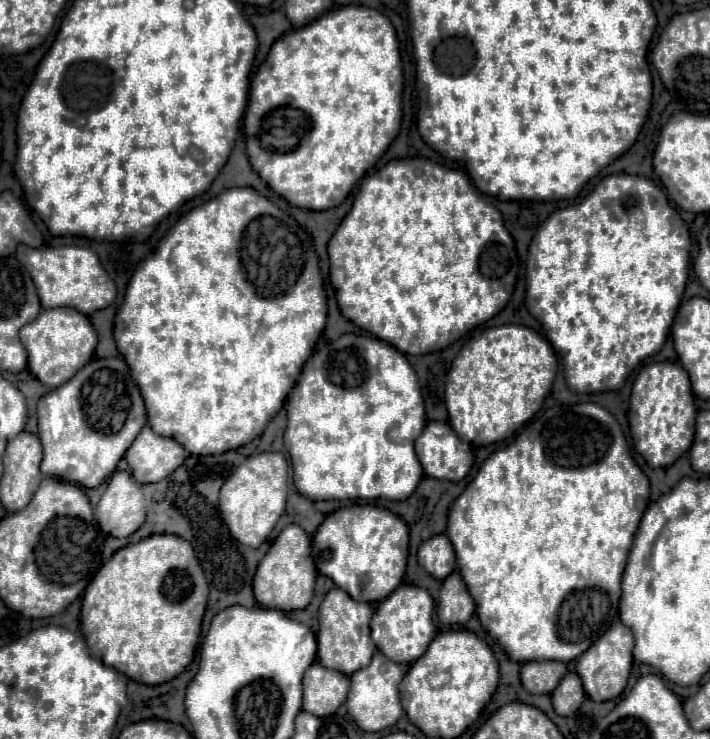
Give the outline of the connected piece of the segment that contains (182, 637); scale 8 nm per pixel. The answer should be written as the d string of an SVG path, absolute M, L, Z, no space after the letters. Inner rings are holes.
M154 534L138 544L120 548L88 584L82 600L82 634L96 660L116 668L142 684L162 684L178 676L194 658L202 616L208 600L208 582L192 546L174 534Z

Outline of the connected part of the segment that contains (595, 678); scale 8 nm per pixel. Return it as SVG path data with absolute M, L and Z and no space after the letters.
M616 622L578 658L576 674L582 678L582 686L588 698L592 698L594 702L604 702L622 694L632 668L632 648L634 648L632 630L628 630L628 626L624 626L622 622Z

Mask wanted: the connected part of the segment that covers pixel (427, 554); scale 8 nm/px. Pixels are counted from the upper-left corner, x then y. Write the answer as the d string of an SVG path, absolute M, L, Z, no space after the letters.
M438 534L426 542L420 544L418 548L418 564L434 578L444 580L456 564L454 548L452 542L448 540L446 534Z

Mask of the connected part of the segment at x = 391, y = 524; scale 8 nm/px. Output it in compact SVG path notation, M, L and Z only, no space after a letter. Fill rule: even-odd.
M352 504L324 518L314 534L312 550L320 574L328 576L338 588L346 590L358 602L378 602L384 600L396 586L400 586L404 578L408 558L408 526L400 516L392 514L386 508L378 508L372 504Z

